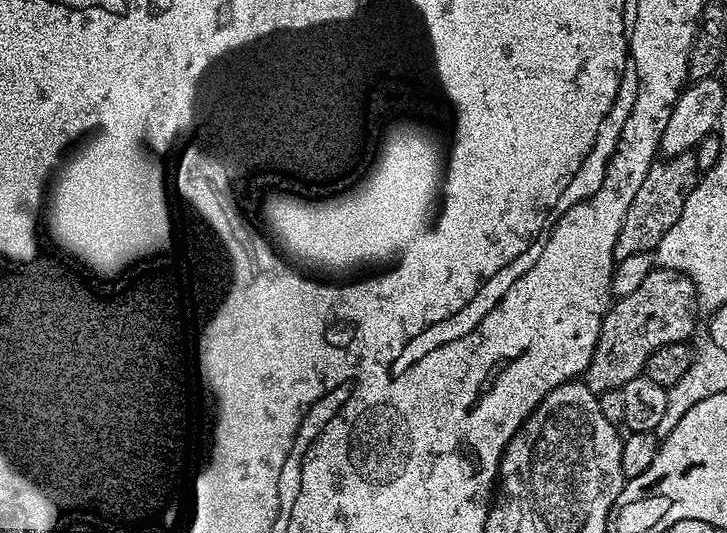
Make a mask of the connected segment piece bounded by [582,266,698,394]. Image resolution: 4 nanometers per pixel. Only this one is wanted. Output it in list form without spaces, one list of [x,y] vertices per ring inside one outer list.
[[[653,267],[646,274],[636,290],[631,291],[626,297],[618,299],[604,313],[600,321],[600,333],[597,336],[593,354],[587,368],[582,373],[582,382],[591,392],[602,393],[606,390],[624,388],[626,382],[642,375],[644,367],[648,364],[653,352],[660,348],[668,348],[671,344],[683,345],[684,339],[692,332],[692,311],[697,311],[698,301],[692,280],[686,274],[675,272],[669,268]]]

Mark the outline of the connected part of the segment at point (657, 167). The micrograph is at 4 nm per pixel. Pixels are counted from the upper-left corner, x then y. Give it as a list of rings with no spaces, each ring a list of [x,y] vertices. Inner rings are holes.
[[[683,152],[653,161],[646,178],[638,186],[638,194],[634,194],[634,199],[630,201],[626,218],[622,218],[622,226],[618,230],[618,238],[612,251],[613,261],[629,258],[631,255],[651,253],[666,234],[666,230],[670,230],[670,226],[678,222],[682,206],[686,206],[686,198],[691,194],[699,177],[695,153]]]

